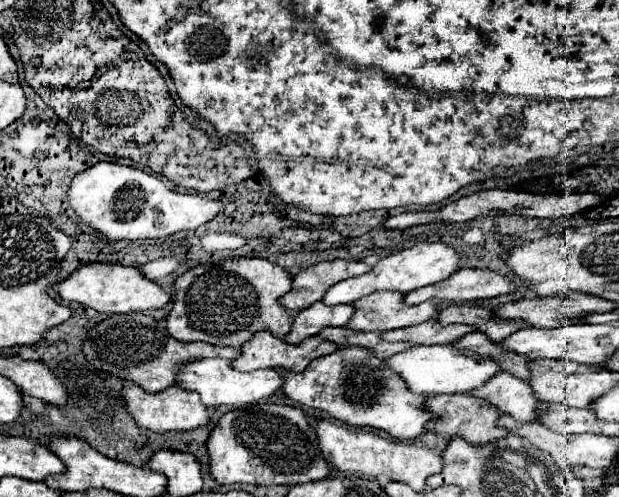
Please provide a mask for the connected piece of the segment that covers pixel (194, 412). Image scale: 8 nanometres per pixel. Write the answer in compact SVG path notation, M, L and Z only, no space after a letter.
M127 384L127 390L123 390L123 398L127 398L127 410L131 410L135 414L135 420L139 422L139 426L147 428L147 430L155 430L155 432L167 432L167 430L195 430L199 426L205 426L215 408L207 408L203 406L199 394L191 392L191 390L183 390L181 386L171 386L163 392L147 392L141 386L135 384Z

